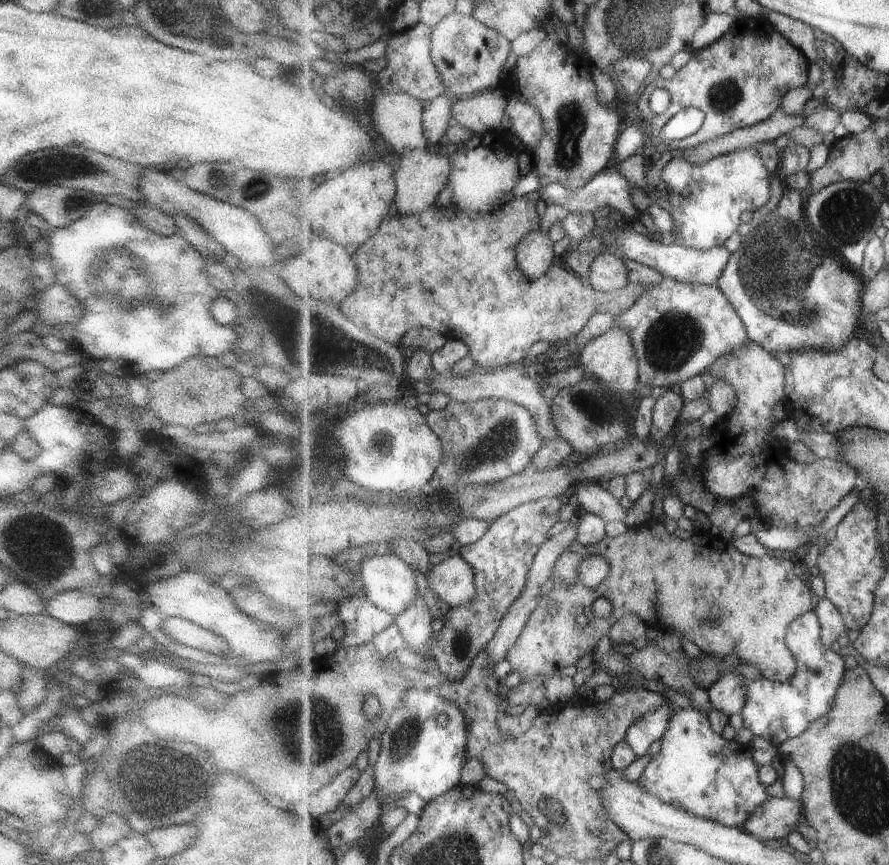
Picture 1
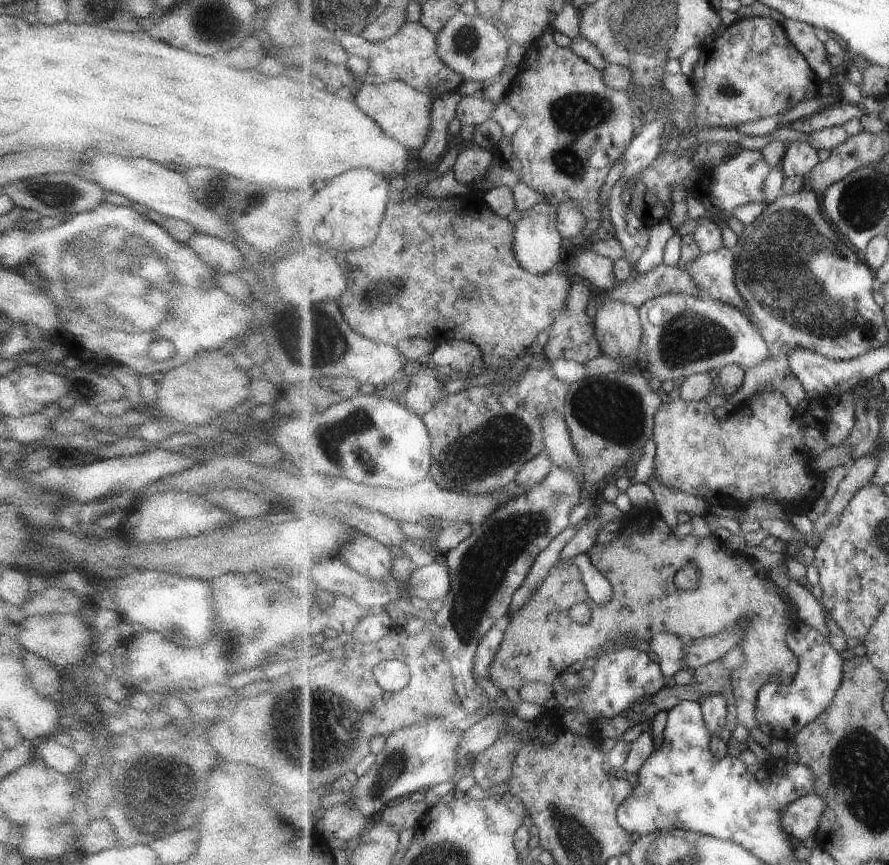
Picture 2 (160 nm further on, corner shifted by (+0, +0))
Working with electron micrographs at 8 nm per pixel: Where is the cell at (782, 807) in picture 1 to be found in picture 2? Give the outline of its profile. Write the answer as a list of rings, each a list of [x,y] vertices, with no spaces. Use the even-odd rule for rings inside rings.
[[[819,793],[805,795],[783,809],[782,827],[792,838],[801,841],[816,839],[820,822],[828,808],[827,799]]]

